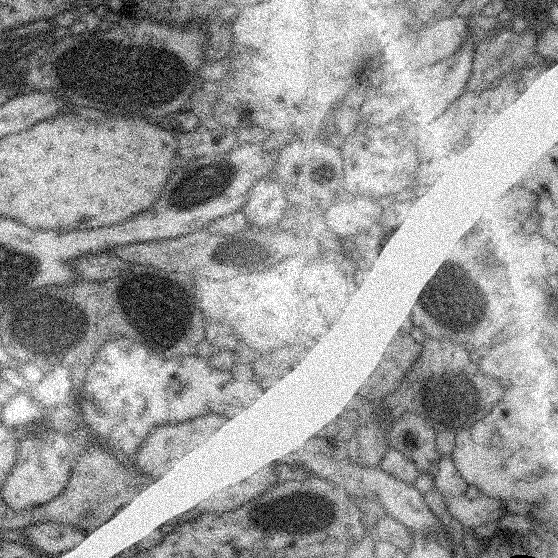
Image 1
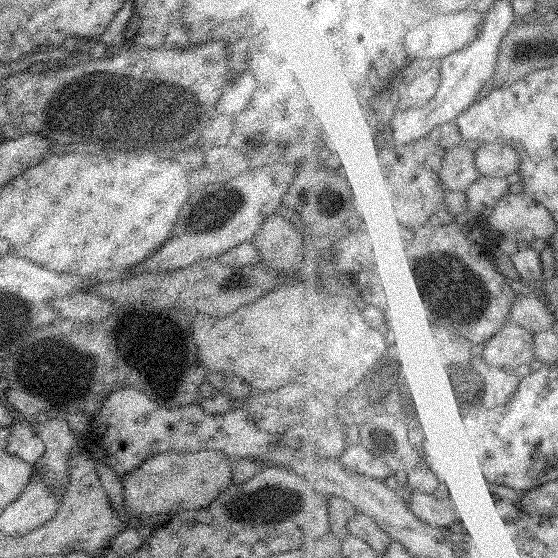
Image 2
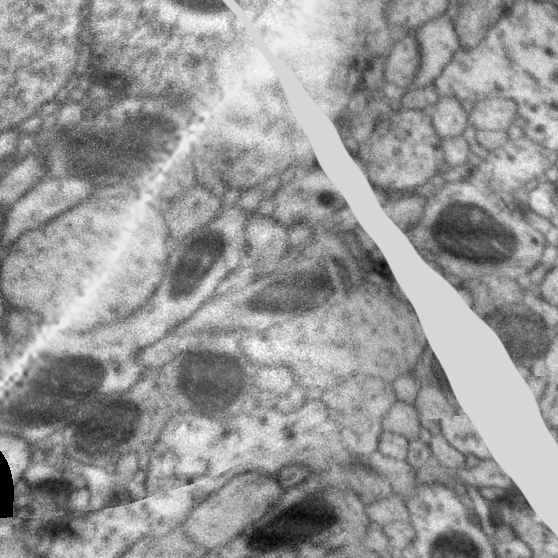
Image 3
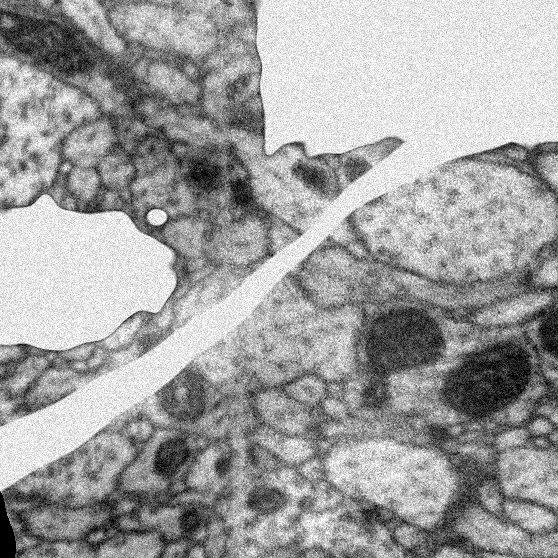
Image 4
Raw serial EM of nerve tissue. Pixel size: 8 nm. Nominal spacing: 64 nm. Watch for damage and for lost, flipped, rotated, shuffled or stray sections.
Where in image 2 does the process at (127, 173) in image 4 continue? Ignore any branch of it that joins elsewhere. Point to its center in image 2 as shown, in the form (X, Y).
(457, 171)

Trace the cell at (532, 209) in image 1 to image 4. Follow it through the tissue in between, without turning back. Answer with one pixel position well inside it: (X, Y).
(85, 147)

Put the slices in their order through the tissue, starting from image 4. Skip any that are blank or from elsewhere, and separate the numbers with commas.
4, 2, 1, 3

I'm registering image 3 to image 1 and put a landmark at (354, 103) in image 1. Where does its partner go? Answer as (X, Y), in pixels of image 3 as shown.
(353, 102)

